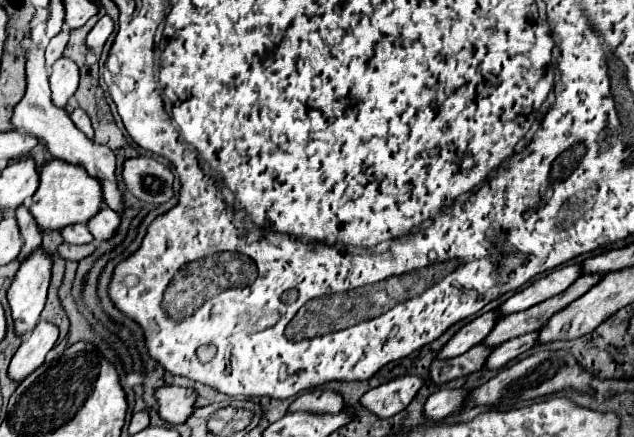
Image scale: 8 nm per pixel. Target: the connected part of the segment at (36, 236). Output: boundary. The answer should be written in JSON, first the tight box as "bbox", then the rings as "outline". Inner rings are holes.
{"bbox":[16,205,42,261],"outline":[[[26,205],[16,209],[16,219],[18,219],[18,225],[20,225],[22,239],[24,239],[24,247],[22,247],[22,253],[20,253],[20,261],[24,261],[24,257],[28,257],[28,251],[34,251],[42,243],[42,231],[34,223],[34,217],[30,215]]]}

